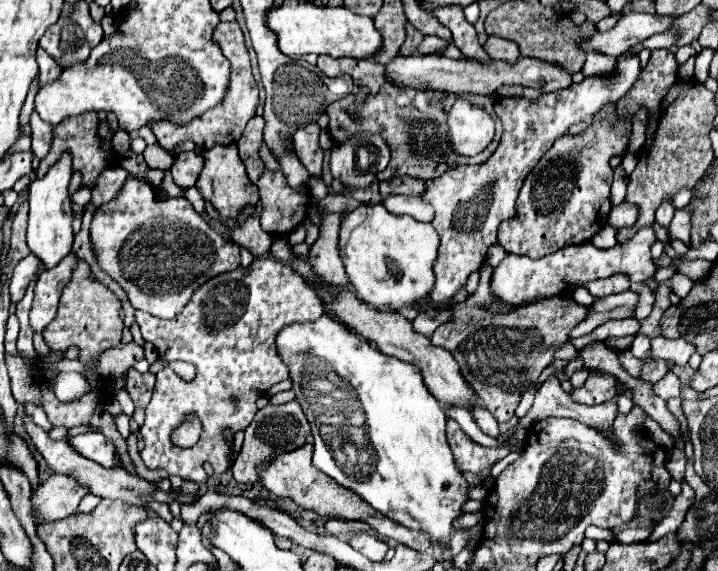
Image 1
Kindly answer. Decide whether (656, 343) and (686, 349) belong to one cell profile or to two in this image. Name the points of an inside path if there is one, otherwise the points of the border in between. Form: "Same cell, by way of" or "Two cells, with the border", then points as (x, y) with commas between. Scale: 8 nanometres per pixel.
Same cell, by way of (669, 352)

